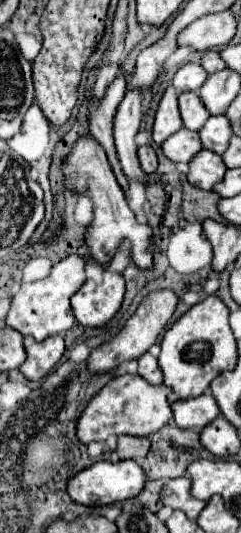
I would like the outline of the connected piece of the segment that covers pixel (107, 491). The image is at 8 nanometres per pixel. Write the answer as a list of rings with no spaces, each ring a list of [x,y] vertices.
[[[99,461],[87,467],[87,471],[81,471],[69,481],[69,495],[73,501],[83,505],[111,505],[117,501],[125,501],[131,497],[137,497],[145,487],[145,473],[137,465],[137,461]]]

